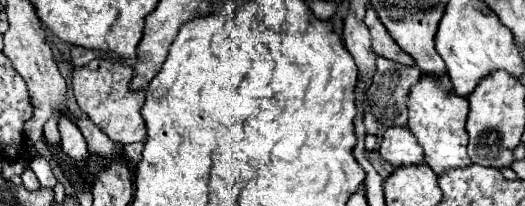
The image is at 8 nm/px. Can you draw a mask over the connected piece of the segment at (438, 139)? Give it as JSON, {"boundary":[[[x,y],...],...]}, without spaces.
{"boundary":[[[446,74],[442,76],[422,76],[408,94],[408,130],[418,138],[418,144],[424,148],[426,164],[436,172],[466,168],[472,160],[466,154],[468,134],[464,120],[468,116],[468,98],[462,98],[454,92],[452,82]]]}

